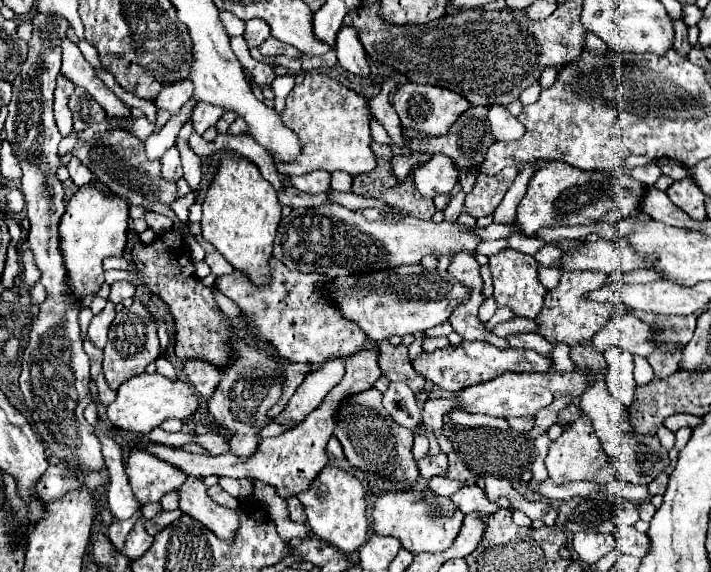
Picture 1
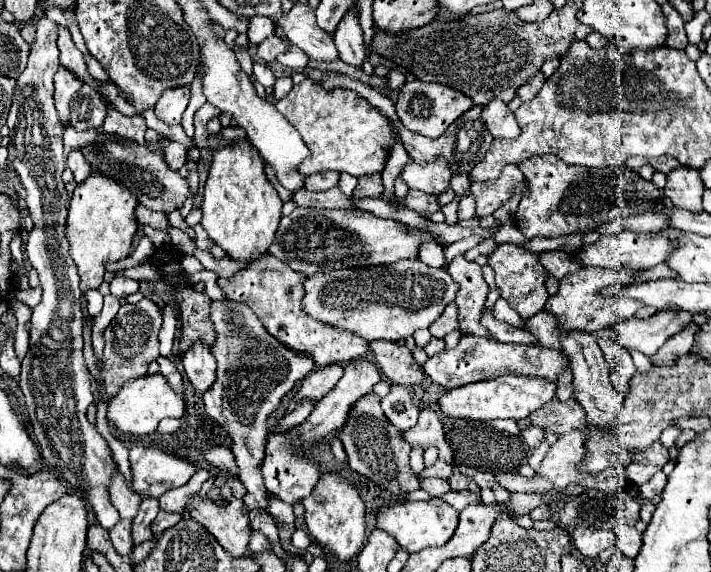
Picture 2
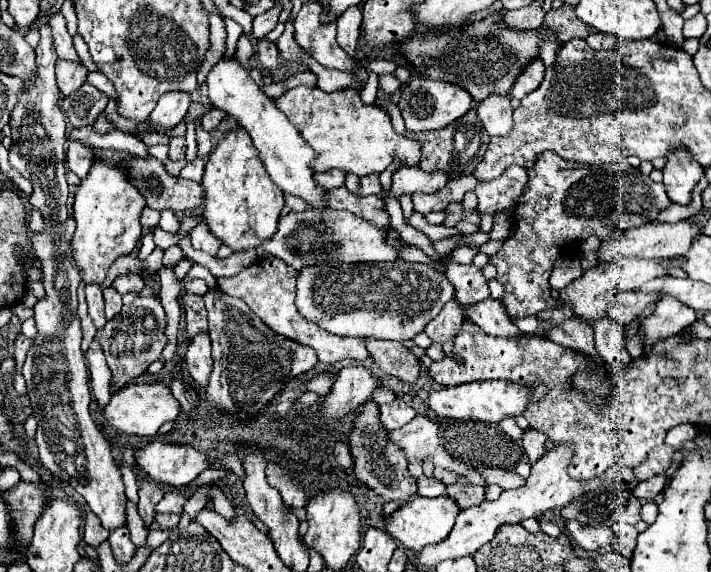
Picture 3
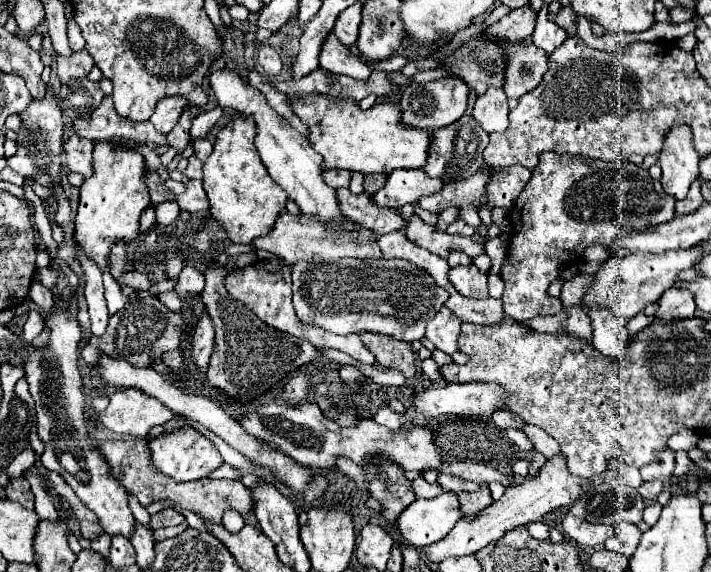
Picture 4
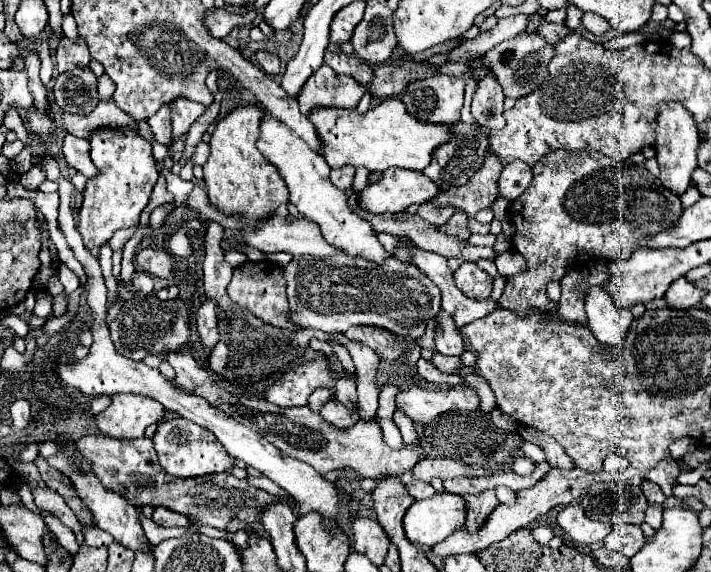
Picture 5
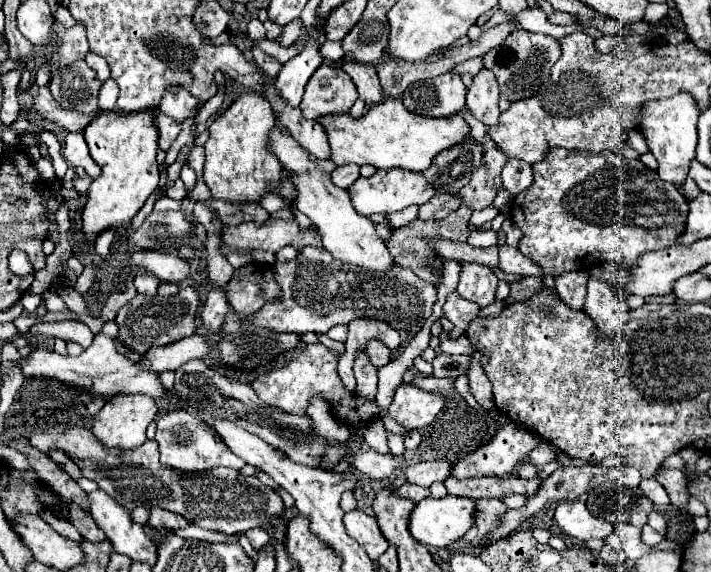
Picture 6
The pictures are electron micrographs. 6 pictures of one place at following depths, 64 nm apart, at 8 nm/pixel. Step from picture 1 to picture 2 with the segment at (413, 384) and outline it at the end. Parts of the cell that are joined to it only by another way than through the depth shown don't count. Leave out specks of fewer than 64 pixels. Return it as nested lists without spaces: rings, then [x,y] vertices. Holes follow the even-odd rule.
[[[376,340],[370,342],[370,348],[376,356],[378,368],[392,384],[418,386],[424,380],[420,364],[414,362],[412,352],[406,346],[388,340]]]

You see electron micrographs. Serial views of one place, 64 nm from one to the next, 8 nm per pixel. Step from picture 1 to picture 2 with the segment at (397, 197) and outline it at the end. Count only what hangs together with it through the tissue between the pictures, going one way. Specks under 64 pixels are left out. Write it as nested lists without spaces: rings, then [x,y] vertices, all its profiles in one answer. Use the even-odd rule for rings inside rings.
[[[382,172],[376,174],[368,174],[368,176],[360,176],[358,178],[358,186],[354,188],[354,196],[358,198],[382,198],[384,192],[384,184],[382,184]],[[408,190],[406,198],[400,200],[400,202],[402,202],[406,208],[418,212],[422,218],[430,218],[434,212],[440,210],[438,198],[436,198],[436,196],[428,196],[428,194],[420,192],[420,190]]]

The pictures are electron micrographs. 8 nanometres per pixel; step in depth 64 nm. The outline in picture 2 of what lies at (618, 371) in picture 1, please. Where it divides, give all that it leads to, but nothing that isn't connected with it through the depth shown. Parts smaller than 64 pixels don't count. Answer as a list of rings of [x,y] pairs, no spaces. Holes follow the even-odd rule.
[[[604,336],[604,340],[598,340],[598,346],[604,352],[604,358],[610,366],[612,388],[616,390],[616,394],[620,398],[626,398],[630,380],[636,374],[636,366],[632,362],[630,352],[626,348],[620,348],[620,344],[612,344],[612,340],[608,340],[608,336]]]

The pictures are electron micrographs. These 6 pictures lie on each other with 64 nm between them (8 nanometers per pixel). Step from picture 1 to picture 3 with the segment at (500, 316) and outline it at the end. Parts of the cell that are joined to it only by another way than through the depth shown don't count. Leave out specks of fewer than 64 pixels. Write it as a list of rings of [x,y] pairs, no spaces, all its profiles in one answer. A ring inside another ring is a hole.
[[[512,318],[512,322],[514,322],[522,332],[526,332],[526,334],[534,334],[536,328],[538,328],[538,324],[540,324],[538,318]]]

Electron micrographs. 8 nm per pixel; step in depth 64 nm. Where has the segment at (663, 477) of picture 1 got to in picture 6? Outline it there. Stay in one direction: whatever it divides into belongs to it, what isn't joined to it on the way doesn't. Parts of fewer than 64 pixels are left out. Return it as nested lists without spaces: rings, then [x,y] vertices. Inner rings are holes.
[[[648,478],[648,480],[642,480],[640,482],[640,488],[644,492],[646,498],[650,498],[656,506],[668,506],[670,504],[670,498],[668,494],[664,492],[664,488],[660,484],[656,484],[654,478]]]

